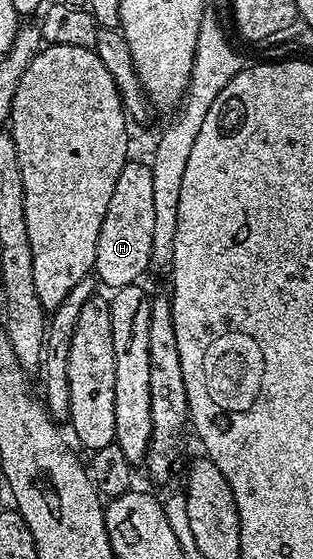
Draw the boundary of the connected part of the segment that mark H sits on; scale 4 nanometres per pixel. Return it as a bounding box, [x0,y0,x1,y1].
[93,157,155,289]

